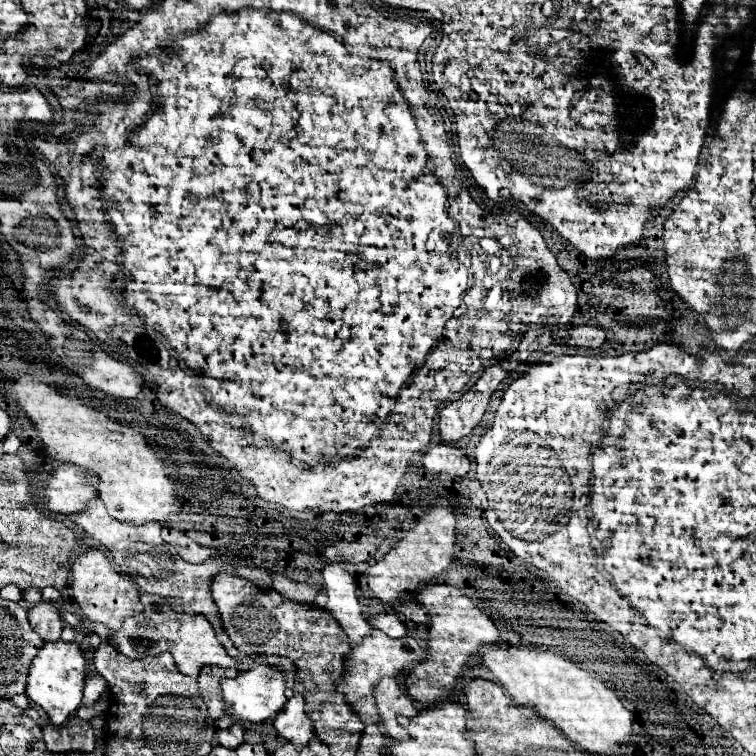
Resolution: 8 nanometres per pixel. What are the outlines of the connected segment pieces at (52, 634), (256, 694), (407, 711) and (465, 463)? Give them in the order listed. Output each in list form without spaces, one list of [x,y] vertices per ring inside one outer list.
[[[47,600],[37,602],[29,610],[29,622],[45,642],[53,642],[61,636],[63,620],[55,602],[47,602]]]
[[[257,664],[253,670],[241,672],[237,678],[223,678],[221,688],[223,688],[225,702],[227,702],[227,714],[235,716],[237,720],[245,720],[245,722],[263,722],[275,716],[287,700],[285,672],[269,664]]]
[[[383,678],[373,692],[377,700],[377,708],[381,714],[381,728],[385,736],[391,736],[395,740],[409,740],[409,732],[401,728],[397,722],[399,716],[413,718],[417,716],[417,706],[413,698],[405,692],[405,688],[399,684],[397,678]]]
[[[439,444],[423,454],[423,466],[435,474],[451,474],[461,478],[469,472],[469,464],[471,462],[463,450],[447,444]]]

